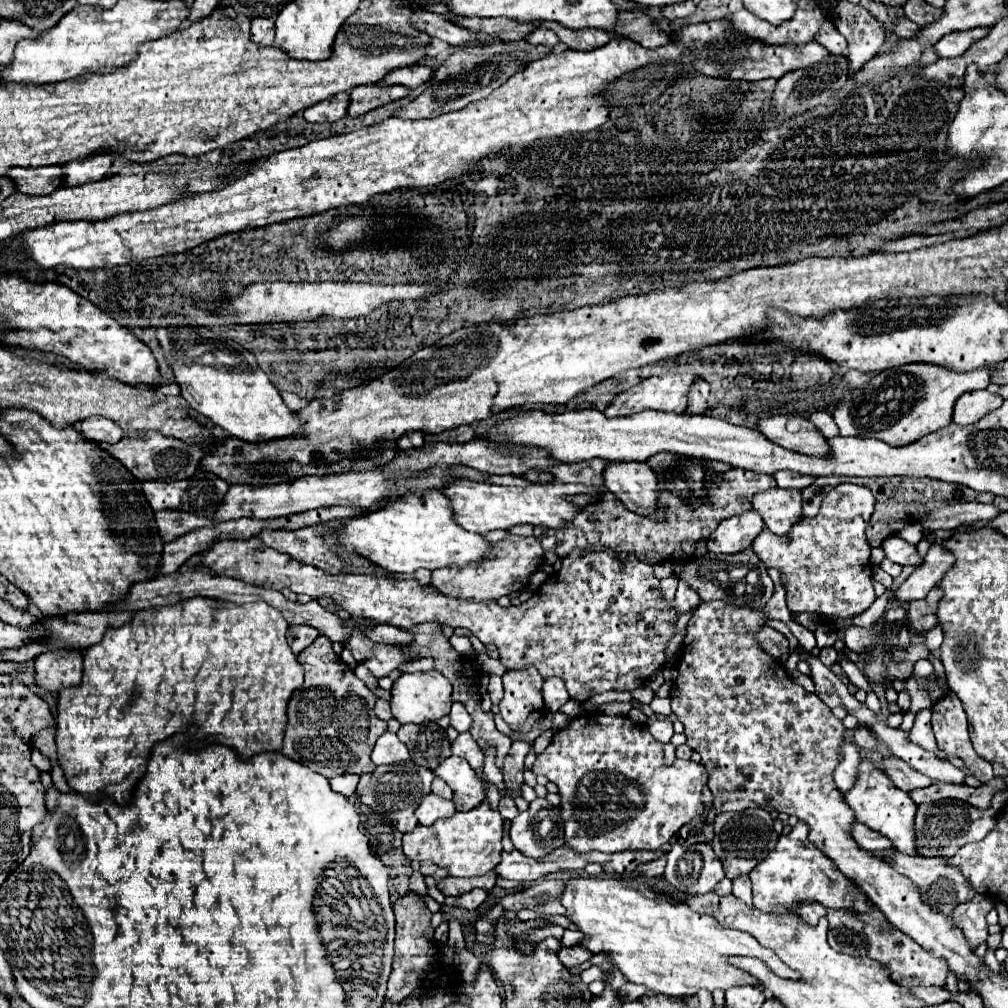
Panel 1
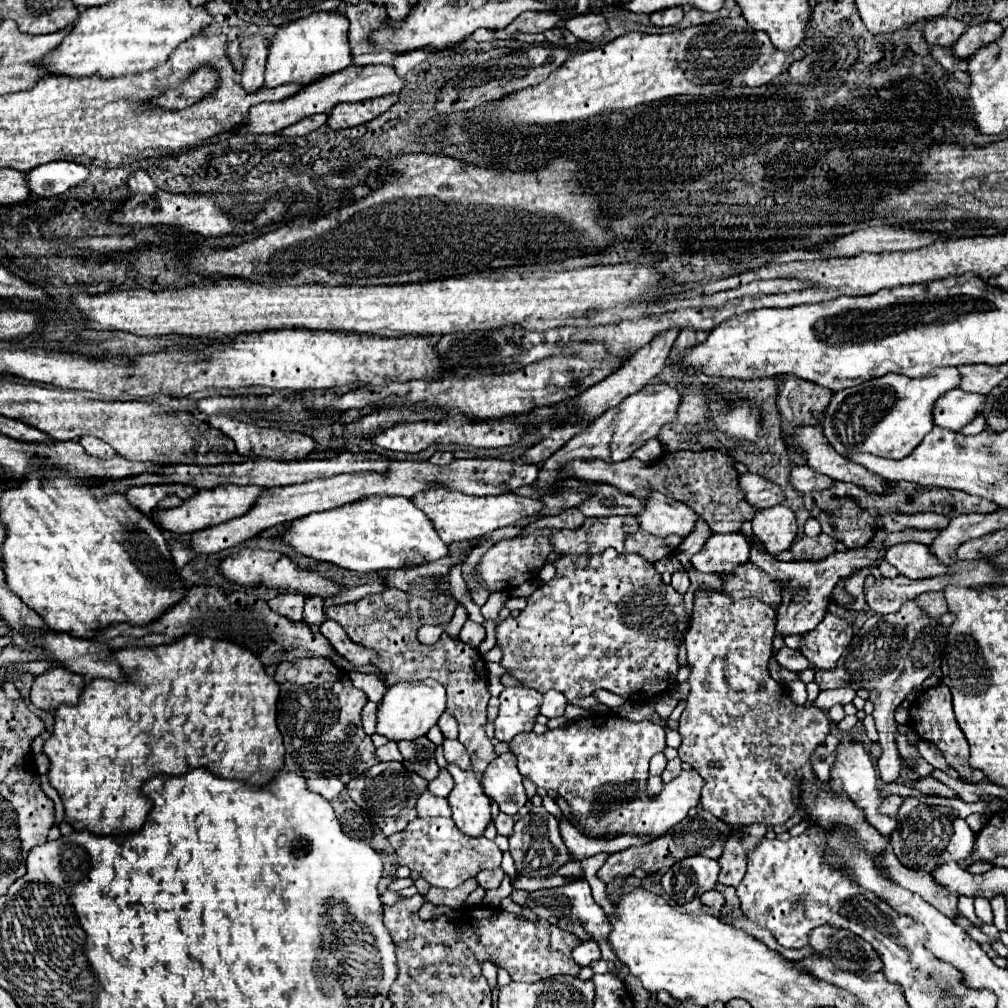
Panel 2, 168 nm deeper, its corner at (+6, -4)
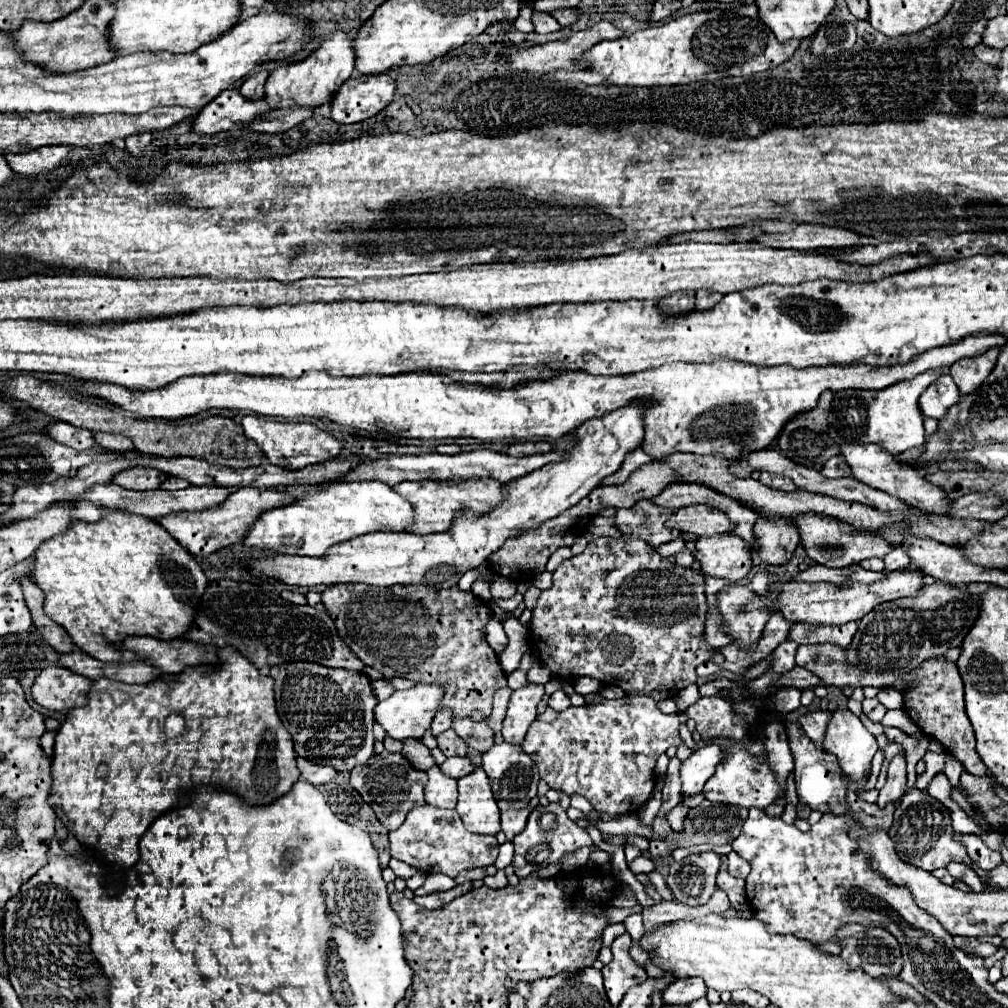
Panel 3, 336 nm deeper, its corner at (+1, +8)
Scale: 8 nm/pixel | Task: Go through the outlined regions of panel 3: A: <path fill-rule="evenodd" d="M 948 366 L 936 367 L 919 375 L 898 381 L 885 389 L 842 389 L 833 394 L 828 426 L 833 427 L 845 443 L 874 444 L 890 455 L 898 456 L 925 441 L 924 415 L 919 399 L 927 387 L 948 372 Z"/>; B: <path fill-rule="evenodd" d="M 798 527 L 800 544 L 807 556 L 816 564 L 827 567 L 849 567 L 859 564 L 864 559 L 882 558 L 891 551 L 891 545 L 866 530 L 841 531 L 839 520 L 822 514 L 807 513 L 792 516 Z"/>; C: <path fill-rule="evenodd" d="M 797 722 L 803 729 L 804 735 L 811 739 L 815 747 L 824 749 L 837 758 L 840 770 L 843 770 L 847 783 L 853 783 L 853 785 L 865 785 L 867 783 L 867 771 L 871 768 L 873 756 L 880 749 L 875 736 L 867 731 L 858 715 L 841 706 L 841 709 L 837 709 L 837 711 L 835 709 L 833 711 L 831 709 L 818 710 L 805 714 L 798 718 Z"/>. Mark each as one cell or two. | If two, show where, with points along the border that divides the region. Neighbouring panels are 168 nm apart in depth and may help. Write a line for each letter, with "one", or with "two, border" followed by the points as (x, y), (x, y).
A: one
B: one
C: two, border (832, 711), (824, 732), (824, 748)

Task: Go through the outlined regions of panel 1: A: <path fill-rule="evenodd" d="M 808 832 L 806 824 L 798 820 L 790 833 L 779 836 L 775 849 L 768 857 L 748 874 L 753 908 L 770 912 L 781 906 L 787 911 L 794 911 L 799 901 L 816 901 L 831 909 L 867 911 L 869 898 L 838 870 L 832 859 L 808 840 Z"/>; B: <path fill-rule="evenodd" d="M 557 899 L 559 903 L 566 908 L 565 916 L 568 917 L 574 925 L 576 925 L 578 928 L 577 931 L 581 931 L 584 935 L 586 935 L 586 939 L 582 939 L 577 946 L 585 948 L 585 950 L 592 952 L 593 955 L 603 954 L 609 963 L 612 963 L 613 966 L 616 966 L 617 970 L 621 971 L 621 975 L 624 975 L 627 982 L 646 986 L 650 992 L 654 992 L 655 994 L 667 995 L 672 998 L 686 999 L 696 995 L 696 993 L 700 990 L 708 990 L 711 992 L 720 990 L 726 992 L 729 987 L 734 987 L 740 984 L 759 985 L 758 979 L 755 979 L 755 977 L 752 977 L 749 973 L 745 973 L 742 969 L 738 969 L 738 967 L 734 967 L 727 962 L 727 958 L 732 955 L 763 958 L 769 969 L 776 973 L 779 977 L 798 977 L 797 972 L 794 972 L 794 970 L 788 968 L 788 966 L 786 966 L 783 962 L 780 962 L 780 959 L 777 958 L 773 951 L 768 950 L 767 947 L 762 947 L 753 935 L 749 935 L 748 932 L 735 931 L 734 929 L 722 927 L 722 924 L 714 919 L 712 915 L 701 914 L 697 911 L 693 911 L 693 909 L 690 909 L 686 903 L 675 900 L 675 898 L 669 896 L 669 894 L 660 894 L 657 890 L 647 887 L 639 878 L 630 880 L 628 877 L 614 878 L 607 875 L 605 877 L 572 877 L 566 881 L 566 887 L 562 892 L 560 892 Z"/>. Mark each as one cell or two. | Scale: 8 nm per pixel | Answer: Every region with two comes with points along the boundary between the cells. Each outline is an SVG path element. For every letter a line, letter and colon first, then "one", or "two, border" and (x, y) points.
A: one
B: one

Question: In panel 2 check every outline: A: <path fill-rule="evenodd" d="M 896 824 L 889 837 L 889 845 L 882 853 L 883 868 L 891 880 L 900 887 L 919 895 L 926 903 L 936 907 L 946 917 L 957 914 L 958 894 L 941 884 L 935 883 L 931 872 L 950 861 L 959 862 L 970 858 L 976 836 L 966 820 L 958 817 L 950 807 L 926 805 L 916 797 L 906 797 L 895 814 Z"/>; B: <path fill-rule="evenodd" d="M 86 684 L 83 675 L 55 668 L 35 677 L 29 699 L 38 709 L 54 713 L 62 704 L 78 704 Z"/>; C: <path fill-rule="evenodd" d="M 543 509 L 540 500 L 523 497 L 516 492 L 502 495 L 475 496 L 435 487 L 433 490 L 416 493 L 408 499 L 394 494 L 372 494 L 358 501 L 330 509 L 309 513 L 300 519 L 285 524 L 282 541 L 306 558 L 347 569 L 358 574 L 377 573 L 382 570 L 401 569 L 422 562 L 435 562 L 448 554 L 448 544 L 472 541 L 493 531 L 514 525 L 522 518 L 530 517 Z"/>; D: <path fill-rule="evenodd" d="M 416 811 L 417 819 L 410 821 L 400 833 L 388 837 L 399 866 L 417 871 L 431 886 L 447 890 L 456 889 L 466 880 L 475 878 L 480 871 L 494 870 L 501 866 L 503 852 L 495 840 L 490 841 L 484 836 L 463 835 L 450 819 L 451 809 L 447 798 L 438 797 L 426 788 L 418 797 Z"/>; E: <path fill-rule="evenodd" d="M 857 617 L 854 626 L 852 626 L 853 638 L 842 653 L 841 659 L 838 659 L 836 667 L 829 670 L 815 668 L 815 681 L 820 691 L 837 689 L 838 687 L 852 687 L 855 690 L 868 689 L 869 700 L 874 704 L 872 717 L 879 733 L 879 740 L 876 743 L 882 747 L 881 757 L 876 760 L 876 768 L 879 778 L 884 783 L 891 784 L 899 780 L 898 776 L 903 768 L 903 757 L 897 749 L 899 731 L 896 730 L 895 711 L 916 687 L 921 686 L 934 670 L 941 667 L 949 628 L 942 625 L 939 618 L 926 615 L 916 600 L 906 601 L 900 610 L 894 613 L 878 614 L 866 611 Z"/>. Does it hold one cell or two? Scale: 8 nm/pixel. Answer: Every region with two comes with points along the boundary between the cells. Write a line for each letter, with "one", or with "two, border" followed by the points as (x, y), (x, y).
A: two, border (890, 844), (890, 849), (894, 856), (903, 866), (925, 870), (930, 873)
B: one
C: two, border (411, 499), (429, 520), (438, 536), (447, 544)
D: two, border (417, 817), (445, 816), (449, 819)
E: one

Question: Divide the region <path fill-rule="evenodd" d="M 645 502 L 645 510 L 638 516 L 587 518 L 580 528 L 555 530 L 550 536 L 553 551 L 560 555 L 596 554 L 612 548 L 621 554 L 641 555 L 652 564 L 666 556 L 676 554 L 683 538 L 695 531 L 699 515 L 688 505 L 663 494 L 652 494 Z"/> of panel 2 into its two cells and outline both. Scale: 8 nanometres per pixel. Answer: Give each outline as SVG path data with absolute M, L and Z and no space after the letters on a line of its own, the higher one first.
M657 493L652 494L645 502L645 510L637 516L643 531L657 537L674 534L682 538L695 531L699 515L688 505Z
M611 516L606 518L587 518L582 527L569 530L555 530L550 536L553 551L563 554L596 554L612 548L621 554L638 554L646 561L654 564L656 561L676 554L676 550L682 544L683 538L678 535L657 537L643 531L637 516Z

